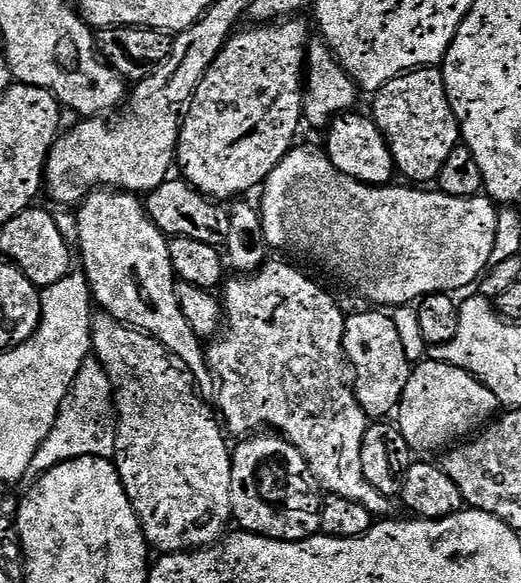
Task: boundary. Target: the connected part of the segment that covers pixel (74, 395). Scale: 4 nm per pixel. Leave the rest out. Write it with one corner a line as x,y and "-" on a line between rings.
89,356
78,371
66,397
59,407
59,415
47,434
46,441
34,453
30,469
24,474
23,482
31,485
52,468
82,456
101,456
113,458
116,454
116,425
112,414
112,386
105,370
95,356

